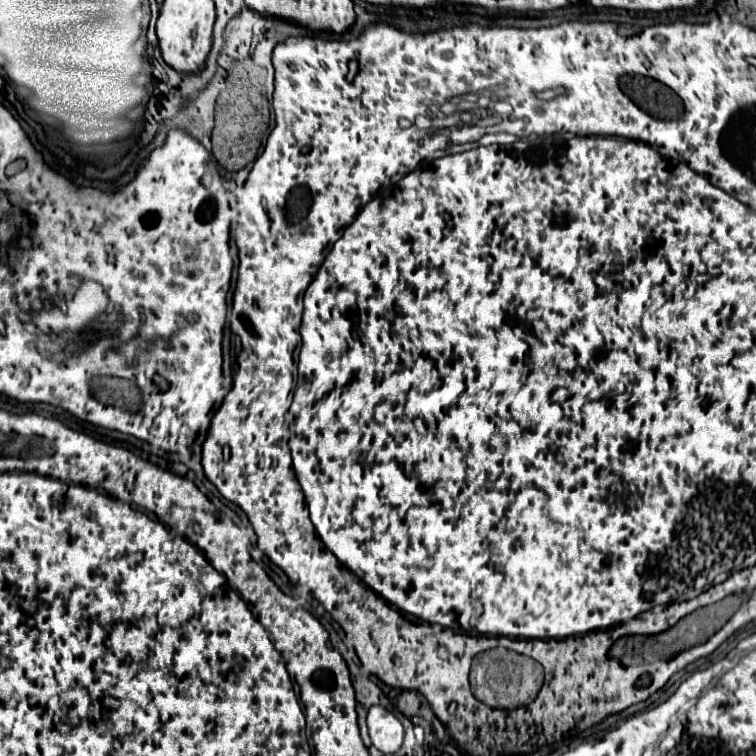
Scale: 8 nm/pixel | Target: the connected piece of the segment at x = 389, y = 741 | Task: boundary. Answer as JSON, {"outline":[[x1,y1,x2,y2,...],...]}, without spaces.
{"outline":[[371,706,367,714,369,736,375,748,383,754,395,754,403,744,403,724,383,706]]}

